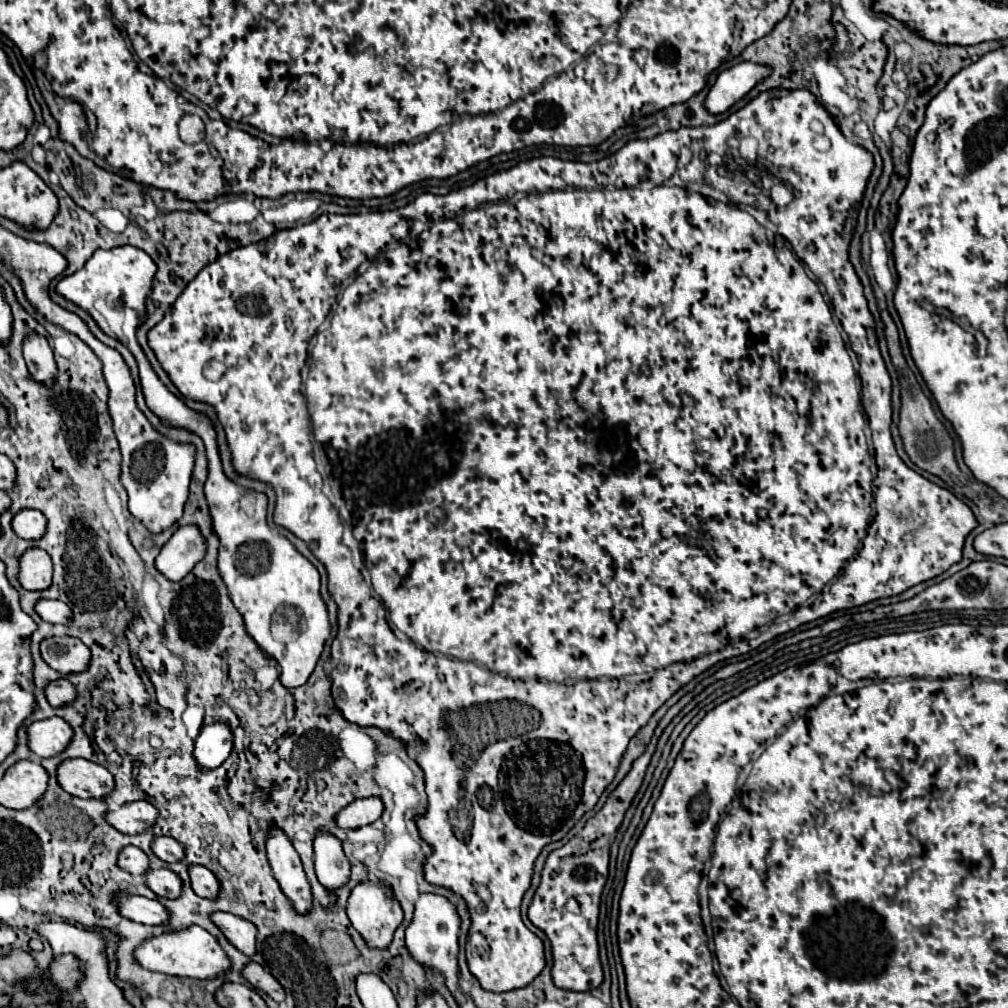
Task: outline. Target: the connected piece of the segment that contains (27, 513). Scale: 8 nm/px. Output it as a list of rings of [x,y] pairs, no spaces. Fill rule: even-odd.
[[[22,510],[14,516],[12,528],[24,540],[40,540],[46,534],[46,518],[38,510]]]

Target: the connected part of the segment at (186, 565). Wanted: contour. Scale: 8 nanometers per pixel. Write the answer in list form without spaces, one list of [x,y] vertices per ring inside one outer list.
[[[180,526],[156,558],[156,568],[170,580],[182,580],[206,556],[206,538],[200,528]]]

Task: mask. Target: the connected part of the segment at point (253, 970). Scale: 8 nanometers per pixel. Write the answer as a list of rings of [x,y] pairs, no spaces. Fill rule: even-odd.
[[[256,962],[246,964],[246,968],[244,968],[242,974],[246,976],[246,980],[248,980],[252,986],[264,990],[264,992],[266,992],[268,996],[272,996],[276,1002],[284,1002],[284,1000],[286,1000],[286,992],[284,992],[284,988],[282,988],[282,984],[280,984],[268,970],[264,970],[260,964],[256,964]]]

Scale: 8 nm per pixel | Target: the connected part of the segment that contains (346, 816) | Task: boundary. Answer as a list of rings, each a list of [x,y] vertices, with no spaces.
[[[370,796],[370,798],[360,798],[354,800],[350,806],[346,806],[340,814],[338,814],[338,826],[340,828],[360,828],[366,824],[376,822],[384,812],[384,804],[378,796]]]

